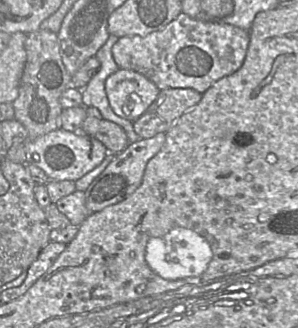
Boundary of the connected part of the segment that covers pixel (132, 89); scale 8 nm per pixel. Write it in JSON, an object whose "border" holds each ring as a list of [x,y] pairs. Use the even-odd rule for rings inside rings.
{"border":[[[118,69],[106,79],[105,92],[113,112],[134,122],[156,100],[160,89],[138,72]]]}

